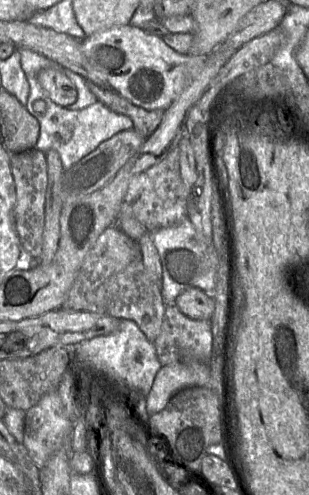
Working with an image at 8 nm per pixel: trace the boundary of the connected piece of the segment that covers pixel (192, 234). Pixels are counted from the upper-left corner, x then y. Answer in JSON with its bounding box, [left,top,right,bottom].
[152,218,218,307]

